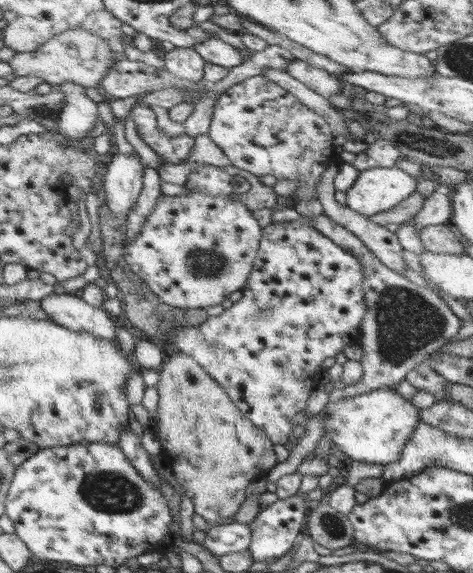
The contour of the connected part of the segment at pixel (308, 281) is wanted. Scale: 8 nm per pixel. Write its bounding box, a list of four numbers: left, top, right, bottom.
[165,221,366,445]

